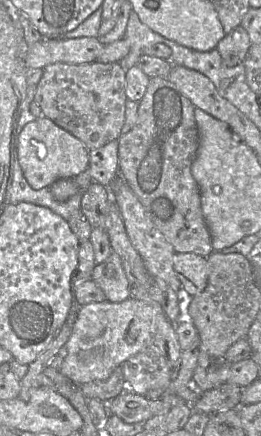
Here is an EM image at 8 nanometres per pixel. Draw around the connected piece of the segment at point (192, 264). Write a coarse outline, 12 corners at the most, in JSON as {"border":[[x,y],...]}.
{"border":[[195,253],[173,256],[181,289],[190,296],[207,285],[207,259]]}

